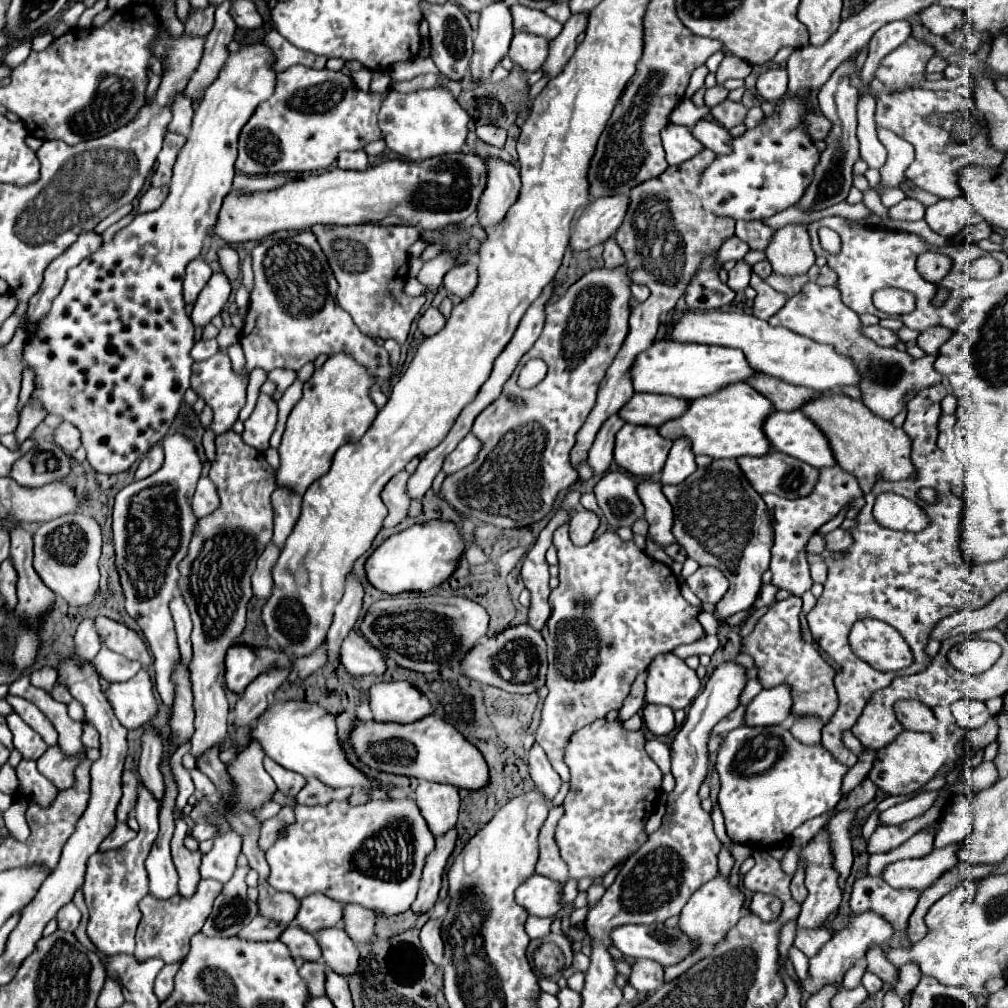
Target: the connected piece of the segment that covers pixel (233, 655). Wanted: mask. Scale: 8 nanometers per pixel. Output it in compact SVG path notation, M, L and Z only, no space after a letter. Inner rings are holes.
M231 646L227 650L227 688L235 694L243 694L243 690L259 676L261 670L271 668L271 664L281 664L281 654L271 650L271 648L261 648L261 660L257 658L255 650L249 646Z

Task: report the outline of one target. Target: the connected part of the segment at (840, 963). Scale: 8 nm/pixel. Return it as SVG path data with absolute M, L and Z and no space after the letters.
M859 914L853 916L851 926L847 930L841 930L837 934L833 934L833 938L827 942L827 946L823 946L811 960L809 960L809 976L807 980L803 980L803 990L807 994L817 994L821 988L835 984L835 986L843 986L843 976L845 972L863 958L863 952L867 952L869 944L883 944L885 940L893 938L895 930L891 930L891 926L887 926L887 922L883 922L883 918L879 918L877 914Z

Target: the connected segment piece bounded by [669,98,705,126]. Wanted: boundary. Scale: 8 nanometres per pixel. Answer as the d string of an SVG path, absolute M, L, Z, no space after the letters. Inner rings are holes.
M685 98L671 110L671 114L669 114L669 122L673 122L673 124L685 124L685 126L693 126L695 124L695 120L697 118L701 118L701 114L705 114L705 108L703 110L699 110L699 108L695 108L697 112L695 114L691 114L689 116L689 112L693 110L693 104L687 100L685 102Z

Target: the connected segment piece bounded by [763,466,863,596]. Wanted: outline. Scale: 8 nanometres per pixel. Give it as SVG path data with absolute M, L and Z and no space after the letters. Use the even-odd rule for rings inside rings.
M839 466L821 470L821 480L817 482L815 490L805 498L787 500L787 498L779 498L777 494L763 494L763 500L771 510L773 530L775 530L775 544L771 548L771 566L769 566L773 574L771 582L775 586L779 586L781 590L789 590L791 594L797 596L803 596L807 590L811 590L813 580L809 576L809 562L803 552L803 546L819 530L821 524L835 518L849 502L853 502L859 496L863 496L863 492L855 476L847 474Z

